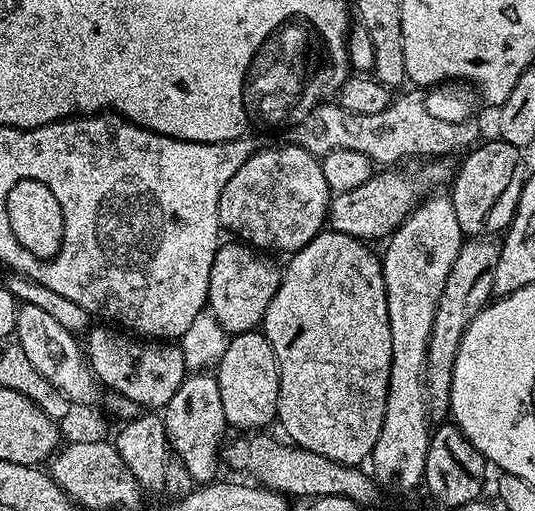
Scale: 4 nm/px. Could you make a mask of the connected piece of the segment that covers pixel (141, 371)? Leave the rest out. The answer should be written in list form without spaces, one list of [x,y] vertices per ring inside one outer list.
[[[101,324],[91,327],[84,340],[84,350],[93,375],[107,388],[116,390],[119,397],[148,410],[168,406],[170,398],[188,374],[182,350],[174,342],[153,341],[126,333],[117,327]]]

